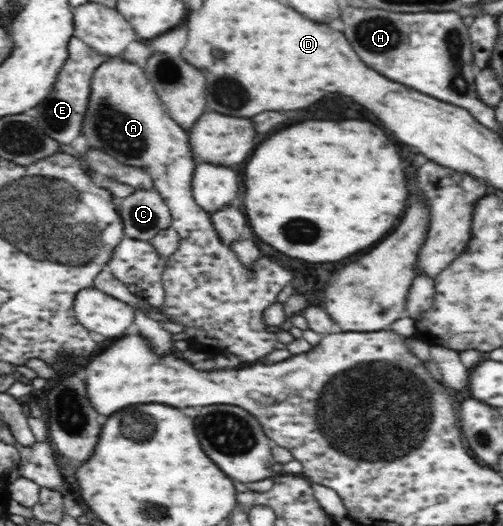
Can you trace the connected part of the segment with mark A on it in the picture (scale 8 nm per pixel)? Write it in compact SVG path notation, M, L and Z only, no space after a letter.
M122 56L106 57L106 61L97 67L93 75L91 88L89 107L88 110L86 110L84 119L84 121L86 121L86 131L82 131L84 137L86 137L86 141L88 141L88 147L102 147L102 151L106 151L108 155L114 155L113 158L116 161L124 165L146 170L152 178L153 189L162 196L162 199L164 199L164 202L169 208L170 214L172 215L172 228L179 236L178 250L174 251L174 254L166 259L167 267L162 275L165 299L162 305L158 306L158 311L155 315L162 315L162 319L166 319L166 323L174 323L174 327L178 327L178 335L182 335L182 343L186 343L186 347L190 347L190 351L198 351L198 355L206 355L206 353L230 355L230 359L238 359L238 363L242 363L242 367L252 367L254 361L261 359L260 355L268 355L268 353L274 351L274 346L277 343L276 335L274 335L274 327L270 327L270 325L263 320L263 311L266 307L278 307L278 295L282 295L282 289L284 289L284 287L290 287L290 283L294 283L294 271L290 271L290 267L286 267L286 263L272 263L272 261L266 259L266 257L260 257L252 268L246 268L240 264L234 249L231 248L230 241L224 241L218 236L218 231L214 228L211 221L211 213L199 207L197 201L194 200L192 190L193 175L198 163L196 162L196 156L194 156L192 144L189 142L189 137L186 135L186 131L182 131L182 126L178 127L178 123L167 114L165 107L162 105L162 100L158 97L154 86L149 82L144 70L140 68L140 66L122 58Z

